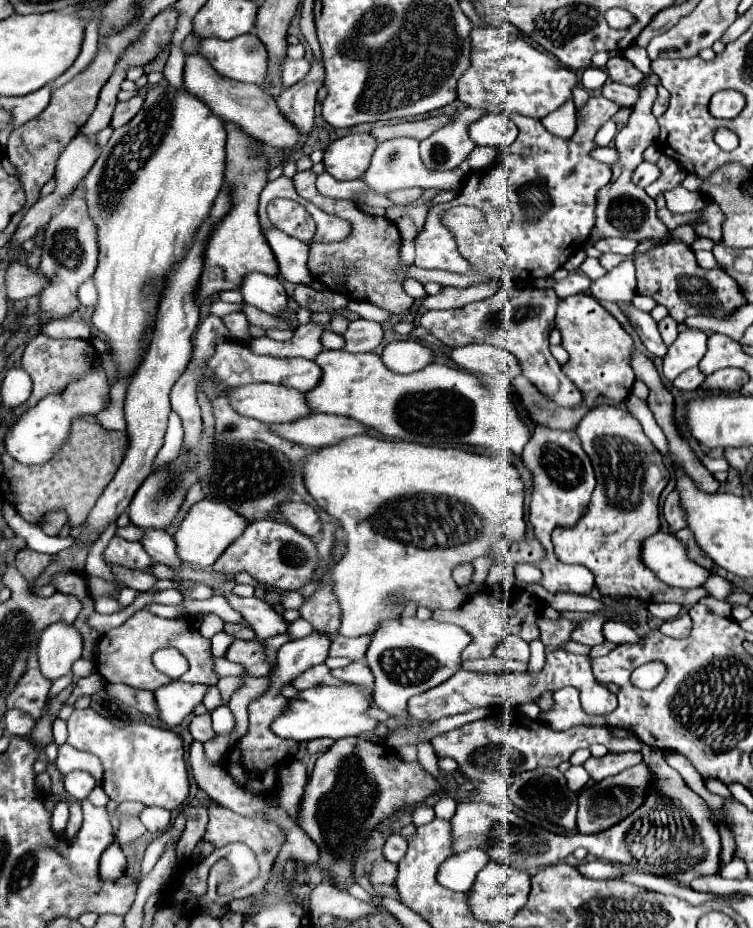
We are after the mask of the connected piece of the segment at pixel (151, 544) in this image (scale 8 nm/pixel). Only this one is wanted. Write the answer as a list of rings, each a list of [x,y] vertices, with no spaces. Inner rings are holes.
[[[144,530],[144,532],[146,536],[142,538],[142,546],[152,556],[154,562],[162,562],[166,566],[172,566],[174,570],[182,566],[176,554],[176,544],[166,534],[166,530]]]

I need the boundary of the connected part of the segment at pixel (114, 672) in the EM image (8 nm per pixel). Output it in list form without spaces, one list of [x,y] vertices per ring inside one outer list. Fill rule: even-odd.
[[[140,610],[132,614],[122,626],[112,628],[106,632],[98,644],[96,652],[96,672],[106,680],[106,682],[122,682],[132,688],[142,688],[142,690],[158,690],[160,686],[168,684],[168,676],[158,672],[152,664],[152,654],[160,648],[176,648],[186,660],[188,660],[188,672],[180,676],[180,682],[192,682],[192,684],[208,684],[214,686],[218,682],[218,676],[212,670],[212,652],[210,652],[210,640],[202,638],[198,628],[186,620],[186,618],[158,618],[150,614],[148,610]]]

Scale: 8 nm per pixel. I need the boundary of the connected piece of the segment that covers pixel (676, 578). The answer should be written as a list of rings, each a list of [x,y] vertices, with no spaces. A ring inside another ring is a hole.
[[[658,532],[644,542],[642,550],[644,564],[670,586],[702,586],[712,574],[708,568],[688,558],[686,546],[674,534]]]

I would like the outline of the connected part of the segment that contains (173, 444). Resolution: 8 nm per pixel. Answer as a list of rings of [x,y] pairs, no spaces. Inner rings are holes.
[[[172,410],[170,420],[168,420],[168,430],[166,430],[166,440],[164,440],[162,450],[156,456],[154,468],[164,468],[168,462],[172,462],[178,456],[180,446],[182,446],[182,438],[184,438],[184,432],[182,432],[180,416]]]

